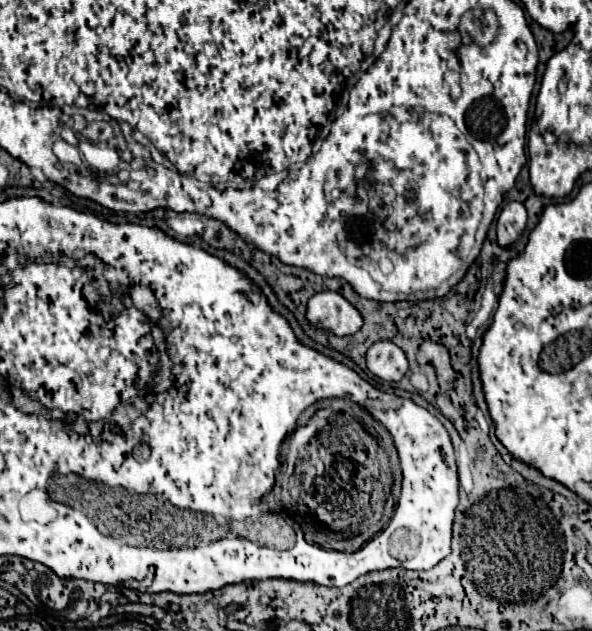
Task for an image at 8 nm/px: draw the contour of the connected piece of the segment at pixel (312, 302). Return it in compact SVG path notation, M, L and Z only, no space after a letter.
M320 292L308 300L306 318L316 328L326 328L336 336L354 334L362 326L362 314L338 292Z

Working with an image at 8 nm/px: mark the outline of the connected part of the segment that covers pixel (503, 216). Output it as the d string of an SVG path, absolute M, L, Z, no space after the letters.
M510 200L508 204L504 204L504 208L500 210L498 220L496 220L496 232L498 232L500 246L508 246L514 240L518 240L524 226L526 226L524 204L518 200Z

